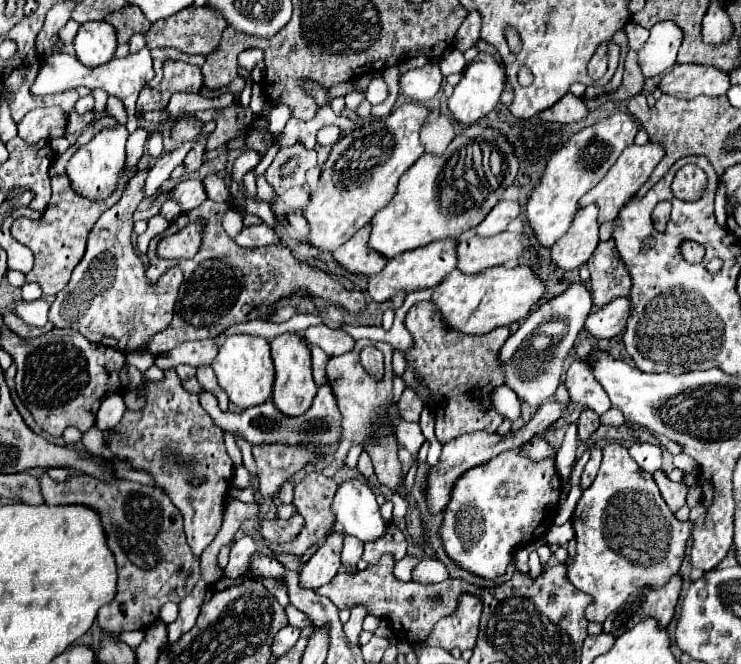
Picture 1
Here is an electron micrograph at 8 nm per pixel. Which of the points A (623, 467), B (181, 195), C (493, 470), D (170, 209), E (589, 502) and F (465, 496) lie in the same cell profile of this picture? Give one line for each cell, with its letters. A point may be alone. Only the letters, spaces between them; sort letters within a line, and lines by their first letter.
A E
B
C F
D

